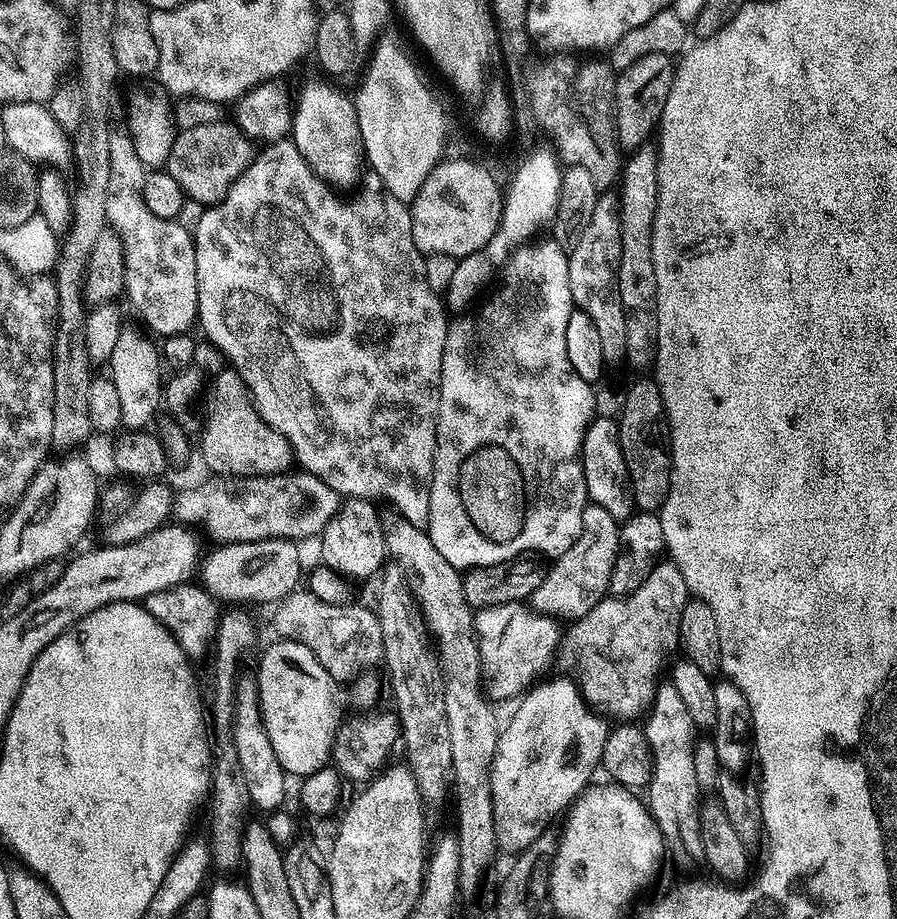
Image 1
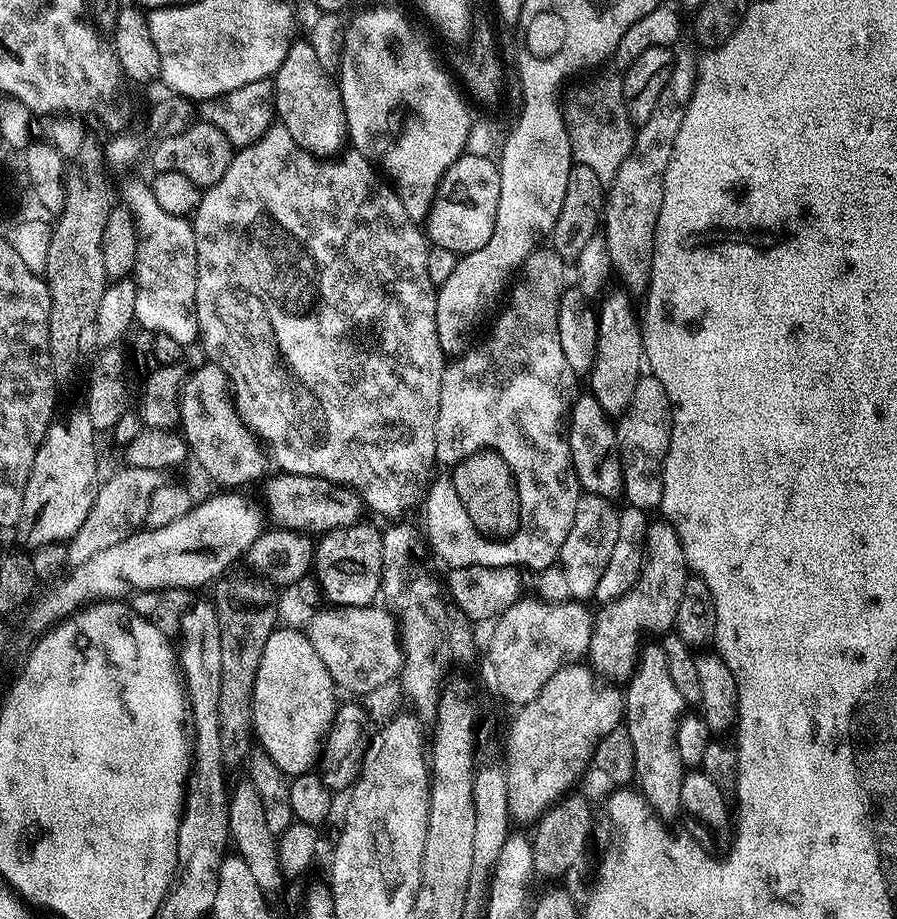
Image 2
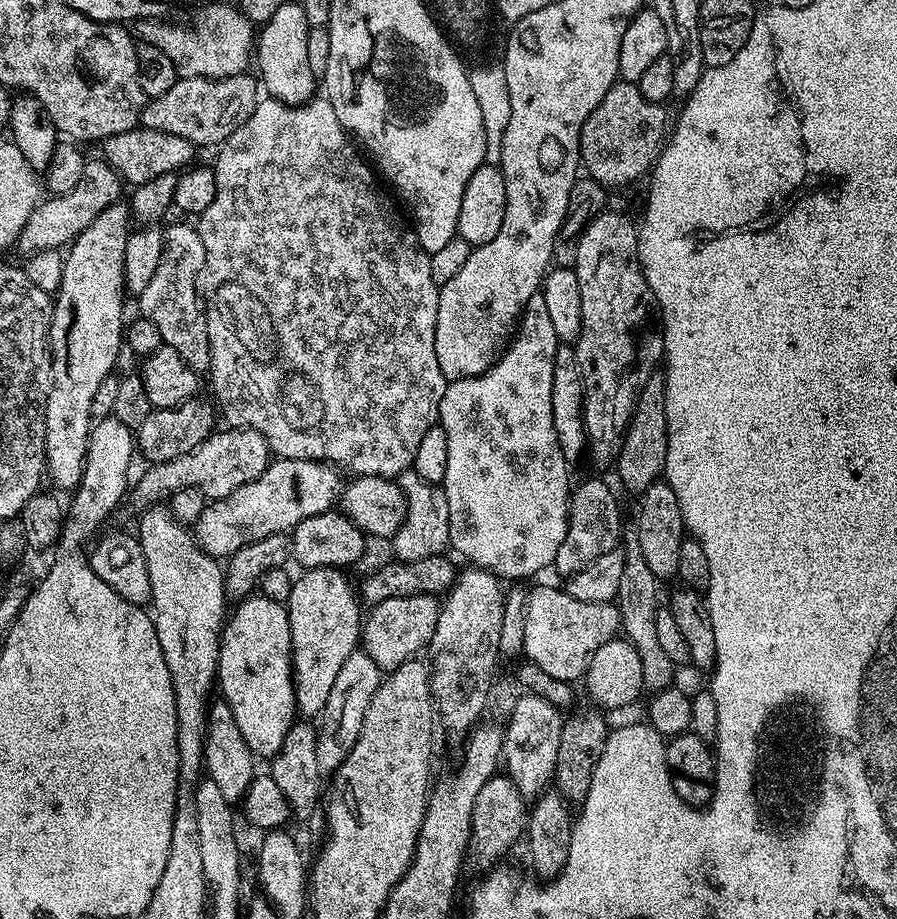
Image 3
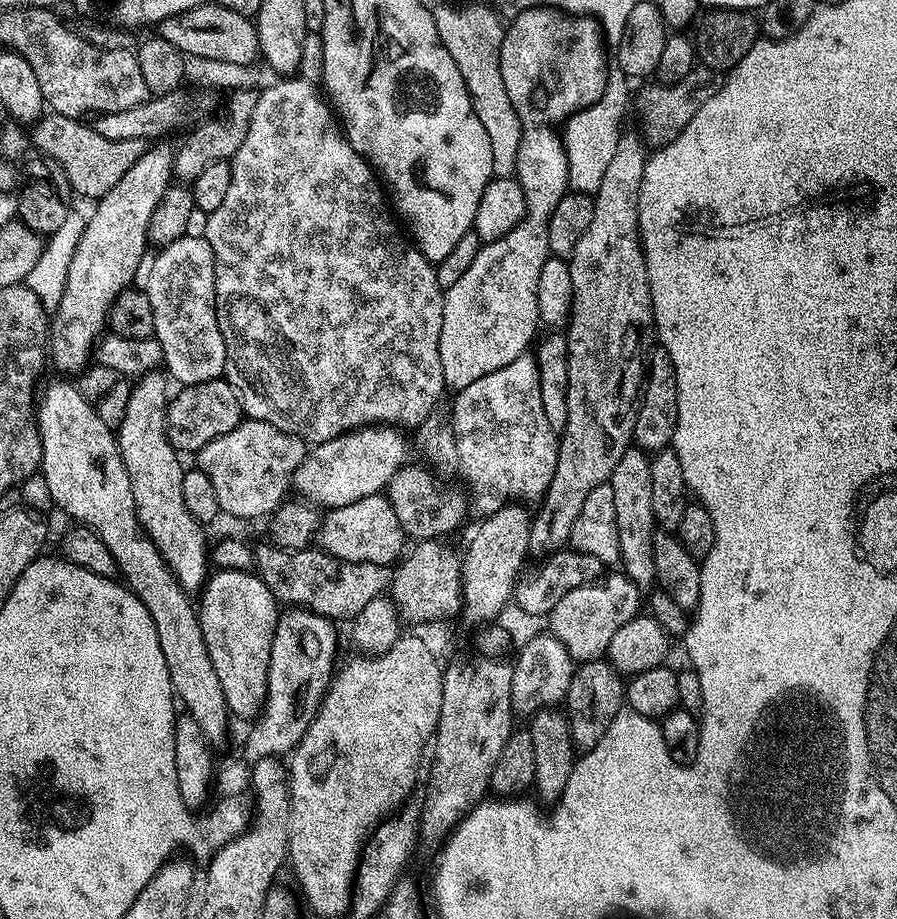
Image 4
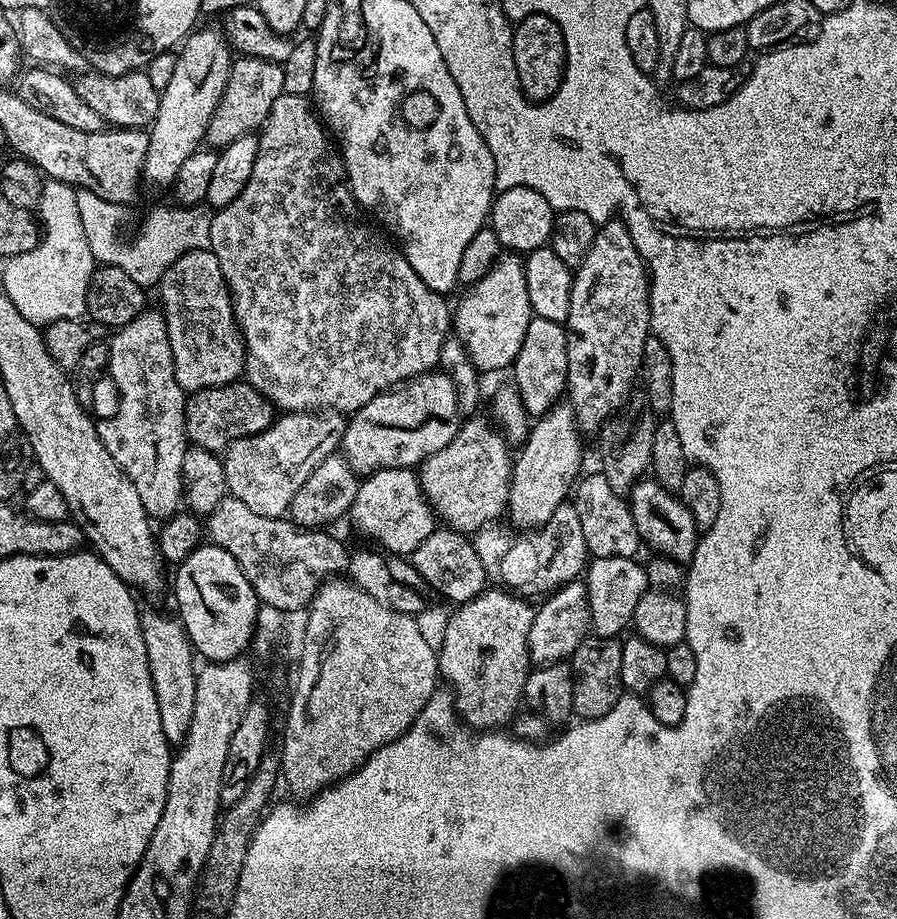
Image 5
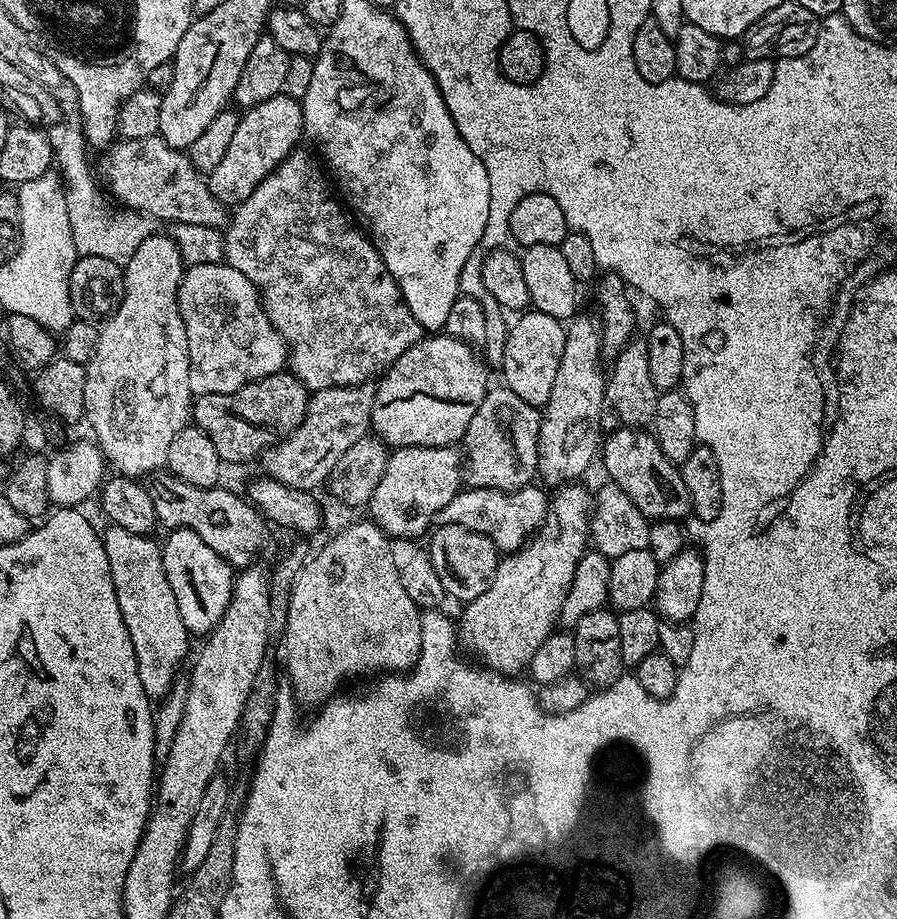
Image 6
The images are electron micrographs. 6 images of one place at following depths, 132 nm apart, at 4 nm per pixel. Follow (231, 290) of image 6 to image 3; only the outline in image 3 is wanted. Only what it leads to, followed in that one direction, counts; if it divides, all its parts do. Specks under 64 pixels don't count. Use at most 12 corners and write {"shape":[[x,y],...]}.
{"shape":[[167,225],[138,304],[195,372],[211,369],[202,303],[206,250]]}

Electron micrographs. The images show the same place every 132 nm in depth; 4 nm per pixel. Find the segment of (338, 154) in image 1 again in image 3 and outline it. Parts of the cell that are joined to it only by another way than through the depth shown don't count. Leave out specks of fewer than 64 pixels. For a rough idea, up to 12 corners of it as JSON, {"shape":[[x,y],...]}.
{"shape":[[284,3],[259,29],[254,64],[271,99],[303,106],[318,77],[306,14]]}

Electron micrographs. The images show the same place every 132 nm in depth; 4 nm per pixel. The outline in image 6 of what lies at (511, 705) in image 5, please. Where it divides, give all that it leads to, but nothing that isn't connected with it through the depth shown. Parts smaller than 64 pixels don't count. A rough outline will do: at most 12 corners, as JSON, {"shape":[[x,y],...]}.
{"shape":[[555,489],[533,535],[463,605],[458,644],[523,673],[590,548],[594,496]]}

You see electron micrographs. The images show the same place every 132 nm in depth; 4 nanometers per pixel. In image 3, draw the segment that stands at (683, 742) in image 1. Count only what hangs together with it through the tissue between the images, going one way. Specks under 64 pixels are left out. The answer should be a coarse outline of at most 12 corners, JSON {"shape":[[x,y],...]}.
{"shape":[[635,531],[623,533],[614,601],[642,658],[645,689],[667,688],[674,665],[654,627],[661,581]]}

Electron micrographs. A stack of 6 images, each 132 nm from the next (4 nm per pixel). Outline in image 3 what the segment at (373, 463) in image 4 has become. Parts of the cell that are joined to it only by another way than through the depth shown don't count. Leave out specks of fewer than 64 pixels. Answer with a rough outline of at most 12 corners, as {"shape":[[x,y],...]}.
{"shape":[[273,459],[213,500],[196,543],[227,558],[333,511],[341,473]]}

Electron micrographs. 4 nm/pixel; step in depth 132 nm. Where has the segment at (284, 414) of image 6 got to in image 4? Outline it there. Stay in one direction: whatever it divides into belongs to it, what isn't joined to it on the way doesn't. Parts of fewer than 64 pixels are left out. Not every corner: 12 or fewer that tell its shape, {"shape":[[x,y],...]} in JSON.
{"shape":[[221,378],[186,384],[164,425],[177,453],[195,454],[244,416]]}

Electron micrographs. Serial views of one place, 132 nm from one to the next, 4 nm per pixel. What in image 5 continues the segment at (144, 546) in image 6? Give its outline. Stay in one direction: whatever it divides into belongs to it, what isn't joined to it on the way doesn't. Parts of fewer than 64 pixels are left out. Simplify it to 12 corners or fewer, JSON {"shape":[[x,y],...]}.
{"shape":[[140,613],[169,745],[186,738],[198,671],[179,619]]}

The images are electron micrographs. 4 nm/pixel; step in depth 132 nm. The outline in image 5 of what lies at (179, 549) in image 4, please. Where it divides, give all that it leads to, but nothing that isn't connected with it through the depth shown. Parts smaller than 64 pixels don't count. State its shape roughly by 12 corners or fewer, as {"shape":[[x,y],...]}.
{"shape":[[159,311],[115,329],[100,437],[149,517],[182,508],[186,393]]}

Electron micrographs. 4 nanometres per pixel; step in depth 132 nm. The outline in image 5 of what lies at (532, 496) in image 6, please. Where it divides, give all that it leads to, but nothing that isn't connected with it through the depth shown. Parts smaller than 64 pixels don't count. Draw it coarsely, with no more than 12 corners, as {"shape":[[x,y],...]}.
{"shape":[[575,503],[504,541],[471,537],[485,573],[525,598],[581,579],[590,553]]}

